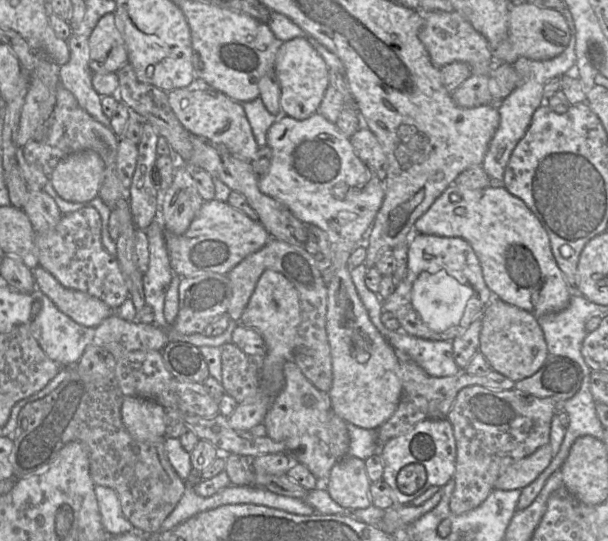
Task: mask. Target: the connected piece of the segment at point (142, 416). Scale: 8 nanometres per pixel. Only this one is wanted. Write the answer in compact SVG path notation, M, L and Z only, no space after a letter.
M124 396L122 422L129 434L138 441L165 440L164 407L136 396Z

